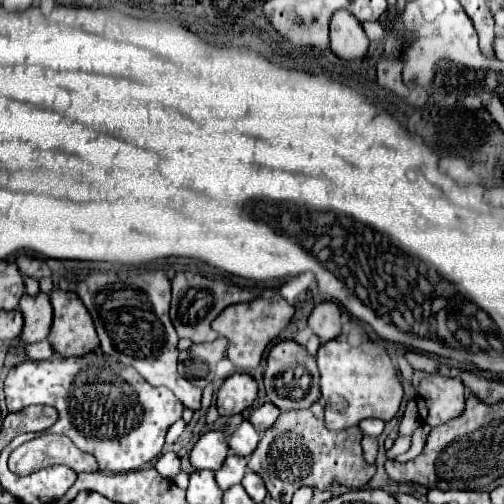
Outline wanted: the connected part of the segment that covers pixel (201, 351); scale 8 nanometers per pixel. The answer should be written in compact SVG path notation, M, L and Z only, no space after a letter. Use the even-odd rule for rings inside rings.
M219 336L213 342L193 344L189 350L179 354L179 374L197 386L207 386L215 376L215 364L227 352L227 340Z

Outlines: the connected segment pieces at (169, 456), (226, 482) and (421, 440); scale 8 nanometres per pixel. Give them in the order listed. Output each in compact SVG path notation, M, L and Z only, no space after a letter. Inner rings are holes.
M165 452L159 460L157 460L157 466L155 470L163 476L163 478L175 478L177 472L179 472L179 458L175 452Z
M229 454L225 464L215 472L215 480L217 480L219 488L227 490L227 488L239 484L243 480L245 472L247 472L247 458L237 456L237 454Z
M423 424L413 432L413 436L411 436L411 448L405 452L405 454L401 454L401 456L397 456L397 460L399 462L407 462L407 460L413 460L421 450L423 450L423 444L425 444L425 440L427 440L427 434L429 434L429 430L431 428L425 428Z

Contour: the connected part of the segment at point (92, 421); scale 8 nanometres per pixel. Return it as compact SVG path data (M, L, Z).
M103 352L81 358L59 358L45 362L27 360L9 370L5 378L5 396L9 412L29 404L49 404L59 412L51 434L65 434L73 444L93 454L105 472L137 470L161 454L169 426L181 418L183 404L167 388L147 384L137 370L123 366Z

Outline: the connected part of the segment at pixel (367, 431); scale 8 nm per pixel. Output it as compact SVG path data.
M365 418L365 420L361 420L361 424L359 424L359 428L361 428L361 432L365 434L365 436L379 436L381 432L383 432L383 422L381 420L377 420L377 418Z

